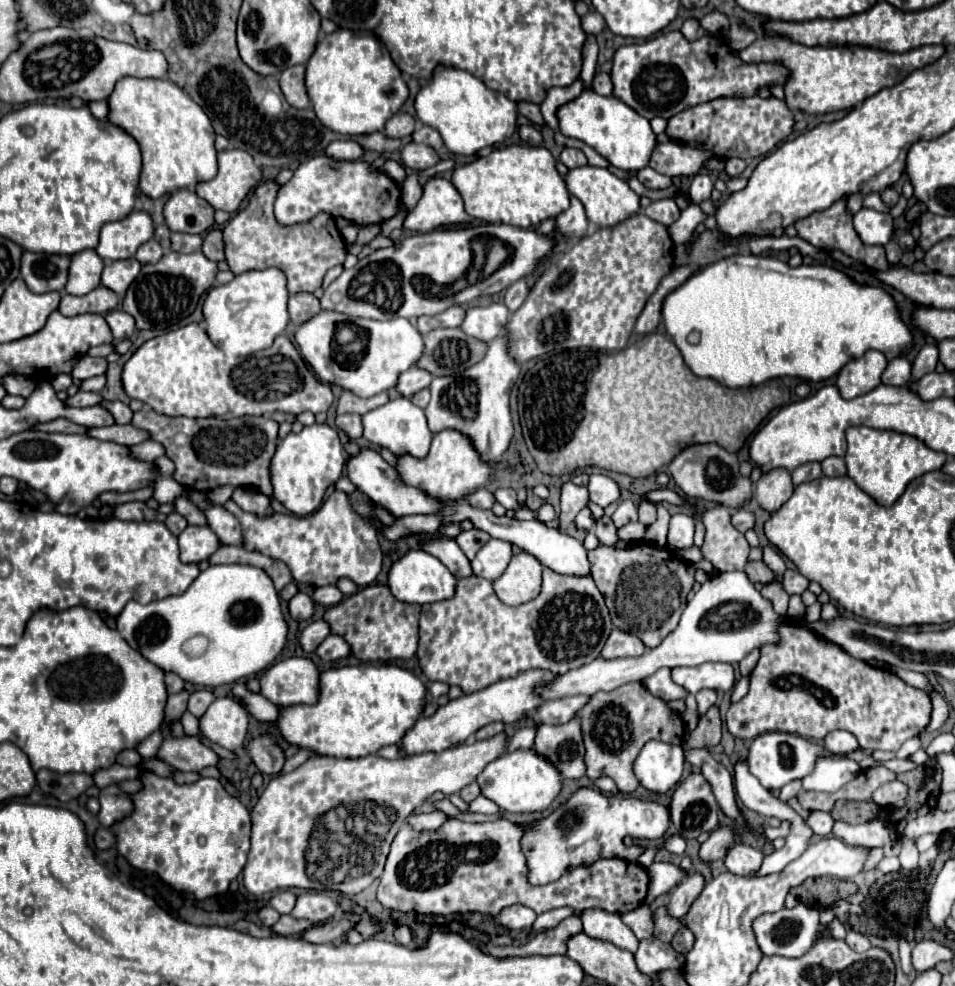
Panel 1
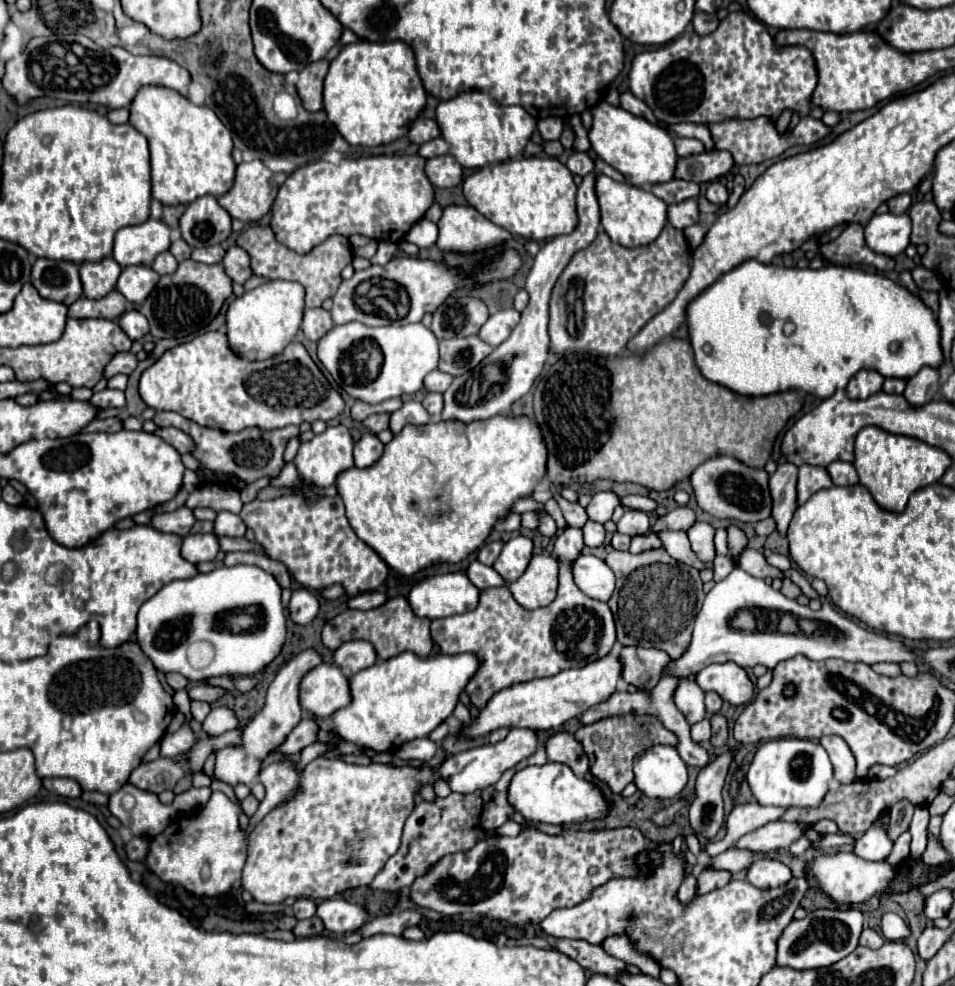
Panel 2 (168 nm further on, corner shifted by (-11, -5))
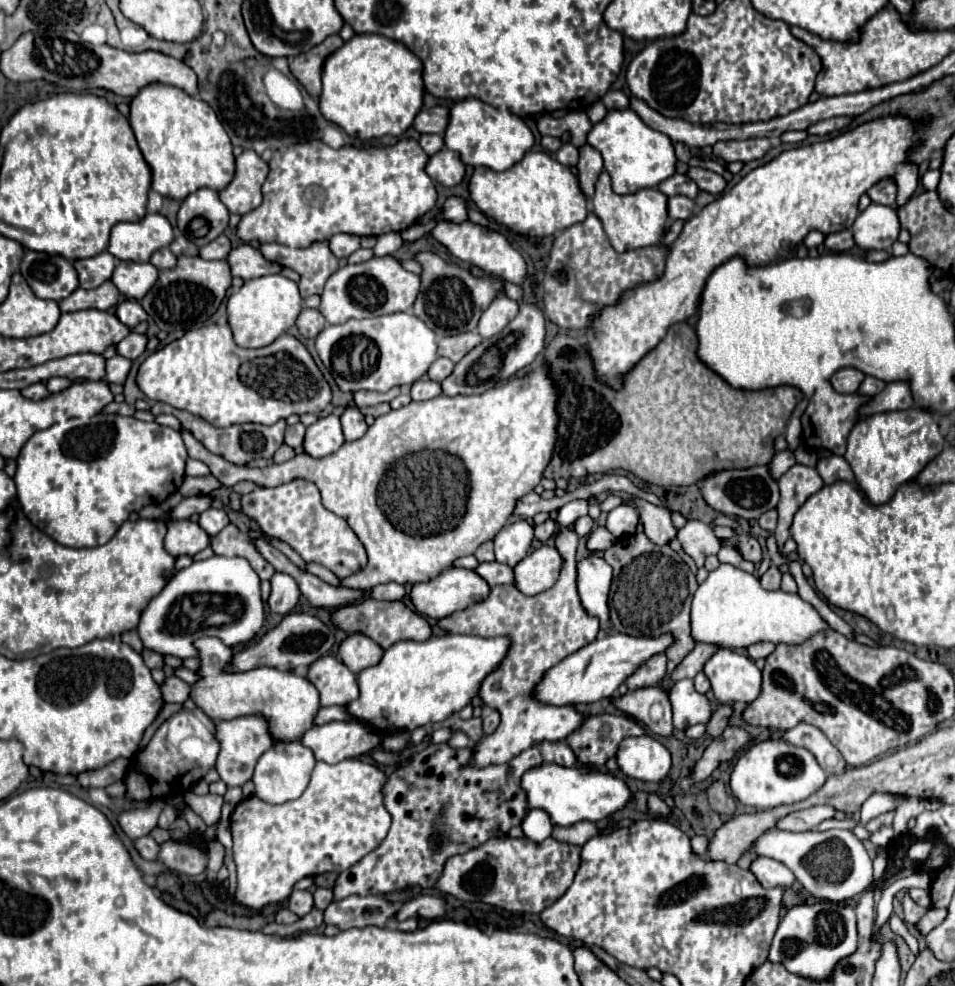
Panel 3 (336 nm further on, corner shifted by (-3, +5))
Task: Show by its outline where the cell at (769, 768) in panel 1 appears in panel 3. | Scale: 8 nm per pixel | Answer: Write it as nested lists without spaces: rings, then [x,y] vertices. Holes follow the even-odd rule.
[[[772,737],[756,743],[738,759],[730,777],[730,789],[748,807],[772,809],[776,805],[790,805],[808,799],[824,785],[824,781],[826,773],[808,749],[784,743],[782,737]]]

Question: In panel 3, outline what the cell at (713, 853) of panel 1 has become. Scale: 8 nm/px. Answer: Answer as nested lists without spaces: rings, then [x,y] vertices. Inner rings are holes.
[[[816,805],[816,807],[794,811],[792,815],[786,815],[784,819],[780,819],[780,823],[776,823],[776,829],[782,829],[782,831],[810,831],[820,821],[832,819],[832,817],[834,817],[834,809],[830,805]]]

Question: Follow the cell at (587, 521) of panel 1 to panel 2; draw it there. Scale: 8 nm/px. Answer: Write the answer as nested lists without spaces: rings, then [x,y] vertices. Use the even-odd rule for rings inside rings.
[[[586,521],[586,525],[582,527],[582,533],[584,533],[586,547],[602,547],[606,541],[606,531],[604,531],[602,523]]]

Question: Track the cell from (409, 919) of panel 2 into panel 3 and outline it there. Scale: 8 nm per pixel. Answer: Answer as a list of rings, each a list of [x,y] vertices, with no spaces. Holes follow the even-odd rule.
[[[418,895],[402,905],[402,909],[394,915],[394,921],[404,921],[408,917],[424,917],[424,919],[440,919],[444,915],[444,901],[434,895]]]

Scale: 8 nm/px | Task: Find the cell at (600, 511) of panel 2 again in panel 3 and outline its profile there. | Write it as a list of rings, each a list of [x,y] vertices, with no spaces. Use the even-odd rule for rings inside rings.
[[[574,499],[574,501],[566,503],[564,507],[560,507],[556,523],[562,527],[572,527],[574,521],[582,515],[588,515],[588,501],[586,499]]]

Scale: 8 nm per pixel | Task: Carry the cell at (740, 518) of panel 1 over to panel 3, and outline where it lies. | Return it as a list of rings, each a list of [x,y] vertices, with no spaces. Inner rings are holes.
[[[772,509],[772,511],[766,511],[764,515],[760,515],[760,519],[758,519],[758,523],[760,523],[760,527],[762,529],[766,529],[766,531],[774,531],[776,529],[776,519],[778,519],[778,515],[776,515],[776,511]]]

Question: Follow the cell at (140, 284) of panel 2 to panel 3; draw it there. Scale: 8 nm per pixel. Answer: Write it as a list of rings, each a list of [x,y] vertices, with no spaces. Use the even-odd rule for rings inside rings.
[[[120,261],[112,273],[112,283],[116,283],[118,291],[128,299],[140,301],[152,283],[158,279],[158,269],[152,263],[136,263],[136,261]]]

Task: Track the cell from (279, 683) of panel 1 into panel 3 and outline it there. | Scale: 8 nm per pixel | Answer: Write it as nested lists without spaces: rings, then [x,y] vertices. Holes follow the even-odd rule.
[[[326,655],[308,667],[306,679],[318,689],[320,705],[346,705],[358,697],[356,675],[336,657]]]

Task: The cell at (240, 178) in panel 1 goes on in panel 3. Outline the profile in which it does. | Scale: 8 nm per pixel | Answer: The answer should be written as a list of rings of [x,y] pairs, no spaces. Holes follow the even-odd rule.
[[[244,151],[236,157],[236,173],[226,189],[220,191],[222,203],[230,213],[244,215],[262,203],[262,183],[268,177],[268,163],[254,151]],[[254,199],[254,207],[252,207]]]

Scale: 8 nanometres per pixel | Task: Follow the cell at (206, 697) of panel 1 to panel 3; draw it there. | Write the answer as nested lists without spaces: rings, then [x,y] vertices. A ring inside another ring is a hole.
[[[176,675],[168,677],[160,689],[162,689],[166,703],[184,703],[190,699],[190,693],[192,693],[192,687],[184,683],[182,679],[178,679]]]

